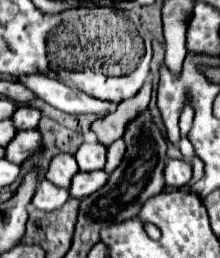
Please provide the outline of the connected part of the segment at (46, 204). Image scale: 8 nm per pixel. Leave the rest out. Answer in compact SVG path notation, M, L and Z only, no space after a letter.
M41 180L37 186L37 192L31 200L31 204L43 212L51 212L61 208L65 202L69 200L69 192L65 188L57 188L55 184L51 184L49 180Z

